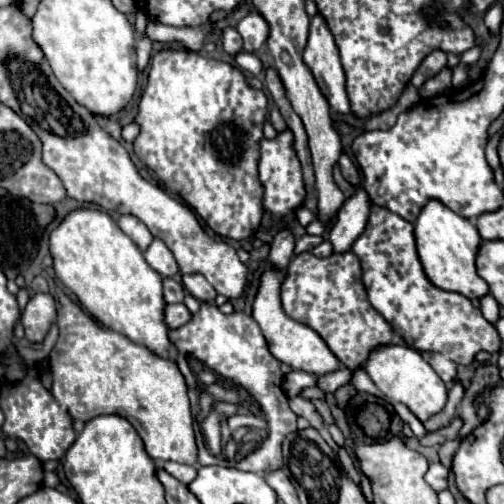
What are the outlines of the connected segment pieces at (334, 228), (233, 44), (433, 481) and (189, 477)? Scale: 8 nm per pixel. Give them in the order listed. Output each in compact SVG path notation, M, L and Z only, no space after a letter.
M357 190L351 198L343 202L337 216L333 218L329 230L329 242L333 252L347 252L351 250L353 242L365 230L369 218L369 196L365 190Z
M225 28L221 34L221 42L223 42L223 50L231 56L239 54L243 48L243 40L235 28Z
M431 462L425 474L425 480L435 492L441 492L447 488L447 474L449 474L449 468L445 468L441 462Z
M165 462L163 468L175 476L177 480L181 480L183 484L193 482L193 478L197 476L197 466L189 466L189 464L179 464L179 462Z

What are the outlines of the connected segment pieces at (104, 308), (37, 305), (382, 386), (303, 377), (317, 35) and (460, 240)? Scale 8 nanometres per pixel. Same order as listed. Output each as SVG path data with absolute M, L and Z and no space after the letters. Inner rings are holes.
M75 210L75 212L71 212L53 232L51 232L51 238L49 238L49 250L51 250L51 256L53 256L53 268L55 268L55 274L57 274L57 278L79 298L79 304L83 306L83 310L85 312L89 312L99 324L103 324L105 328L109 328L109 330L115 330L115 332L119 332L119 334L123 334L125 338L129 338L131 342L135 342L135 344L141 344L141 346L145 346L145 348L149 348L155 356L159 356L159 358L171 358L171 352L173 352L173 344L169 344L169 328L165 328L165 316L161 316L161 312L165 312L165 298L161 296L161 292L163 292L163 278L145 262L145 258L143 258L143 252L135 246L135 242L115 224L115 220L109 216L109 214L105 214L105 212L99 212L99 210Z
M35 294L21 318L25 338L31 344L41 344L55 320L55 300L51 294Z
M399 344L377 346L365 360L365 370L387 400L403 402L421 422L437 414L447 402L447 386L435 374L435 370L421 358L421 352L417 352L415 348Z
M289 372L287 376L285 376L285 380L283 380L283 390L285 390L285 394L289 396L289 398L293 398L293 396L299 396L301 394L301 390L305 390L305 388L309 388L309 386L315 386L315 380L317 380L317 376L313 376L313 374L307 374L307 372Z
M319 12L311 18L309 42L303 60L313 72L329 106L339 114L349 114L351 104L345 92L345 74L339 62L337 44L333 40L333 34L329 32L329 26L325 24L325 18Z
M429 200L423 206L419 218L415 220L415 240L417 240L417 254L423 264L423 270L437 288L459 292L471 300L489 294L487 282L475 270L477 252L483 242L475 222L455 214L453 210L449 210L437 200Z

